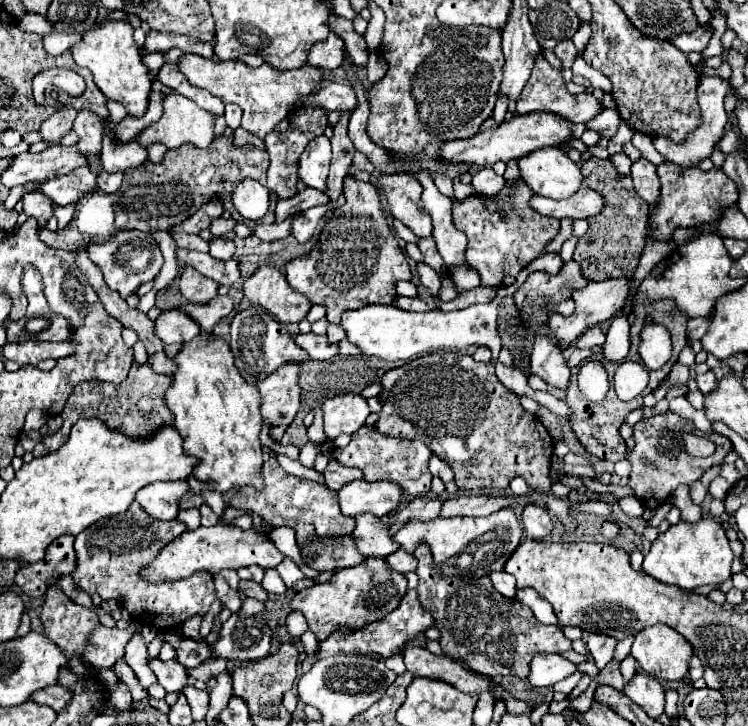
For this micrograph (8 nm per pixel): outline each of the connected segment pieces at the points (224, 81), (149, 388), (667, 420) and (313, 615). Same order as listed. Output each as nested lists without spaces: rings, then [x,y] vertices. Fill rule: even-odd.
[[[186,54],[180,60],[180,70],[186,74],[186,78],[198,86],[208,90],[212,96],[222,98],[227,103],[238,104],[244,114],[242,114],[241,127],[254,136],[264,138],[274,130],[278,122],[282,122],[290,110],[302,106],[302,98],[310,96],[316,92],[318,84],[322,82],[322,68],[316,66],[302,66],[298,70],[276,70],[268,64],[262,64],[260,68],[250,68],[240,60],[228,60],[228,62],[218,62],[218,60],[208,60],[196,54]]]
[[[134,362],[128,378],[118,386],[116,392],[114,392],[114,384],[108,384],[108,382],[80,382],[70,394],[64,410],[60,412],[64,424],[56,432],[56,438],[60,444],[64,444],[68,440],[72,426],[80,418],[98,418],[110,430],[120,430],[120,434],[128,434],[128,438],[140,438],[140,436],[152,438],[154,430],[162,426],[174,426],[172,412],[164,402],[164,392],[168,390],[168,386],[172,386],[172,376],[156,374],[150,362],[144,366]]]
[[[666,412],[666,414],[654,416],[654,418],[648,418],[648,420],[640,420],[634,426],[636,446],[630,450],[628,458],[636,458],[636,468],[632,470],[628,484],[634,488],[636,498],[640,498],[640,502],[646,508],[656,510],[672,494],[672,490],[676,490],[678,484],[692,484],[692,482],[700,480],[700,476],[708,468],[722,464],[724,456],[732,450],[732,442],[728,438],[722,438],[722,446],[718,446],[712,456],[708,456],[708,458],[688,456],[684,450],[684,444],[682,444],[682,432],[684,430],[686,430],[686,420],[682,420],[674,412]],[[644,458],[652,464],[650,472],[648,472],[648,466],[642,466]]]
[[[374,558],[374,574],[364,562],[354,568],[336,570],[330,582],[316,584],[298,592],[292,600],[292,608],[300,610],[306,616],[308,626],[316,634],[316,638],[324,640],[338,626],[344,630],[358,630],[390,614],[406,594],[406,584],[406,576],[392,570],[386,558]]]

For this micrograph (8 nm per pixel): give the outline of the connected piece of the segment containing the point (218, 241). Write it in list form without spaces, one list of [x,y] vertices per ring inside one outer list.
[[[220,236],[220,238],[212,238],[210,240],[210,254],[216,258],[216,260],[230,260],[236,252],[236,244],[234,240],[226,238],[226,236]]]

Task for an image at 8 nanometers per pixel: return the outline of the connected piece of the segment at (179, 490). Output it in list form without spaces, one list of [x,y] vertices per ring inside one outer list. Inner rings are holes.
[[[186,480],[156,482],[150,486],[144,486],[136,494],[136,500],[150,516],[158,520],[174,520],[180,510],[180,500],[184,498],[186,492],[188,492]]]

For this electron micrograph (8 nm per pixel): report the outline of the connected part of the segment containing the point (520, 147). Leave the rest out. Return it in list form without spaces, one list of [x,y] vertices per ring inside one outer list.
[[[536,112],[536,114],[526,114],[526,116],[514,116],[510,122],[502,122],[490,130],[478,132],[472,138],[466,140],[456,140],[456,142],[446,142],[438,156],[442,162],[450,162],[450,164],[476,164],[480,168],[484,166],[492,166],[496,162],[508,162],[508,160],[516,160],[522,158],[538,148],[546,148],[546,146],[558,146],[562,140],[570,138],[570,126],[564,118],[558,118],[554,114],[548,112]]]

